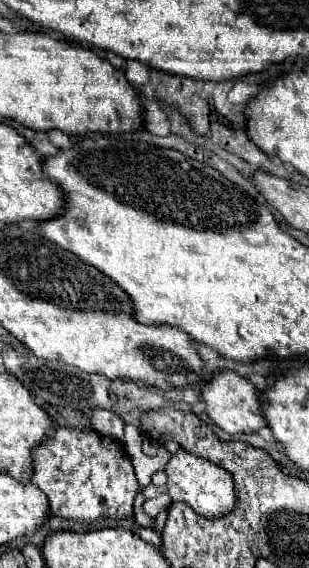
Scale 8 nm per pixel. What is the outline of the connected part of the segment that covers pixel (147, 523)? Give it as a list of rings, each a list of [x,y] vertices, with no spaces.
[[[139,493],[139,497],[135,499],[135,517],[137,517],[137,523],[141,525],[141,527],[149,527],[149,529],[153,529],[153,519],[143,511],[143,495]]]

